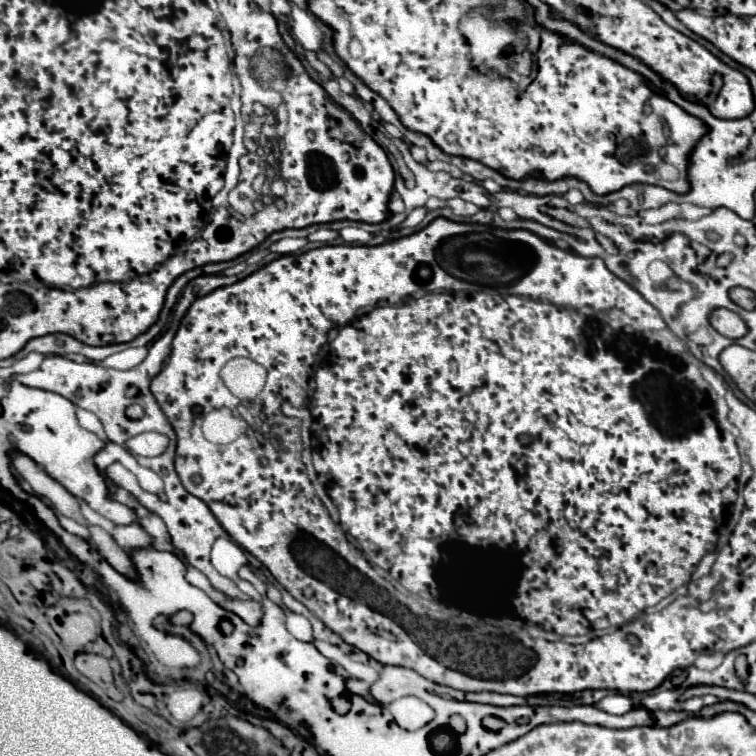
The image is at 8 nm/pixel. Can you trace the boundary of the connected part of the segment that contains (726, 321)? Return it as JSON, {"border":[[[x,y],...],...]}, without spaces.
{"border":[[[716,308],[712,314],[710,314],[710,324],[726,338],[742,338],[742,334],[746,334],[746,324],[742,322],[742,318],[732,312],[732,310],[726,310],[726,308]]]}

